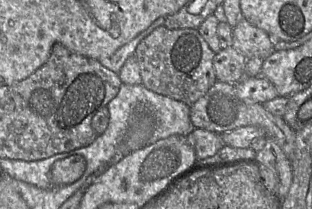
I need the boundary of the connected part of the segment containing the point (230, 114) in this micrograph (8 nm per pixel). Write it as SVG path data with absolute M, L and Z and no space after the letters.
M216 81L208 92L190 106L190 120L195 128L223 134L239 127L258 126L265 130L266 136L272 138L288 157L295 149L296 131L282 117L268 112L261 103L246 102L238 98L236 85Z

